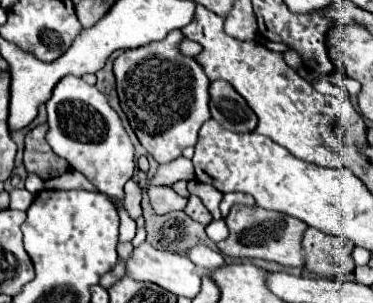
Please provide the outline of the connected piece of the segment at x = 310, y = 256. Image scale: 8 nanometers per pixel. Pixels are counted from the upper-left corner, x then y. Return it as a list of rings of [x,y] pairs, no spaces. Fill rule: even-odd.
[[[307,227],[303,233],[303,255],[305,269],[317,277],[343,277],[355,269],[351,259],[353,243],[349,239],[333,237]]]

